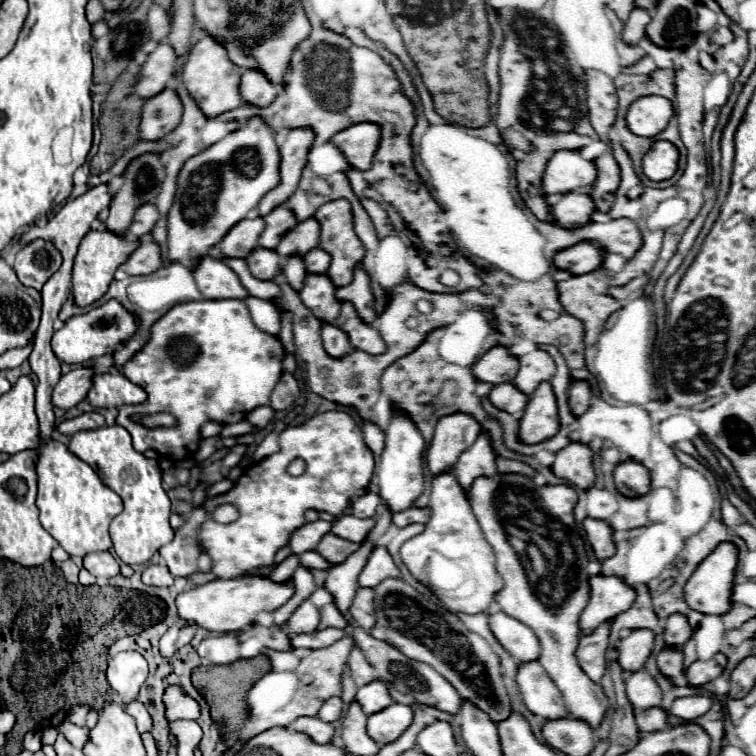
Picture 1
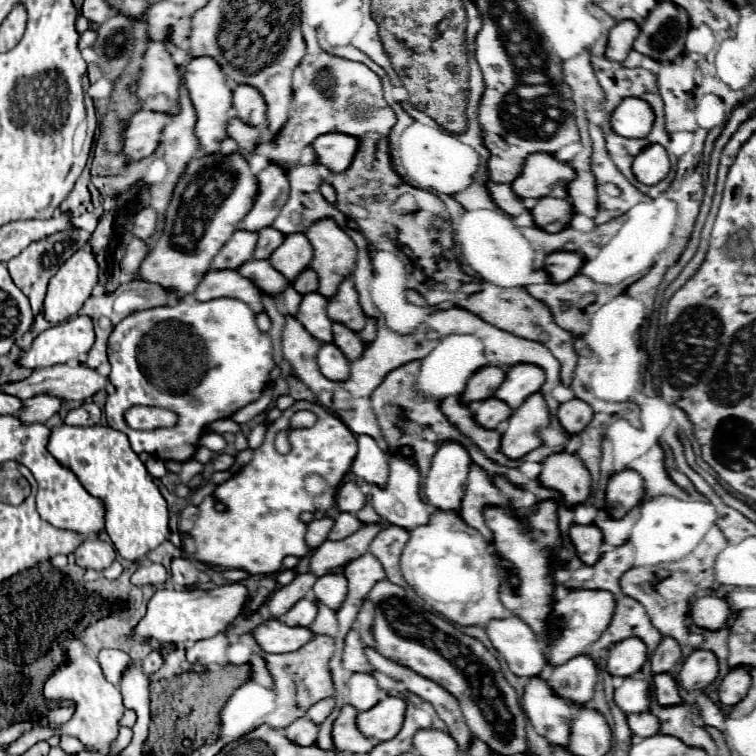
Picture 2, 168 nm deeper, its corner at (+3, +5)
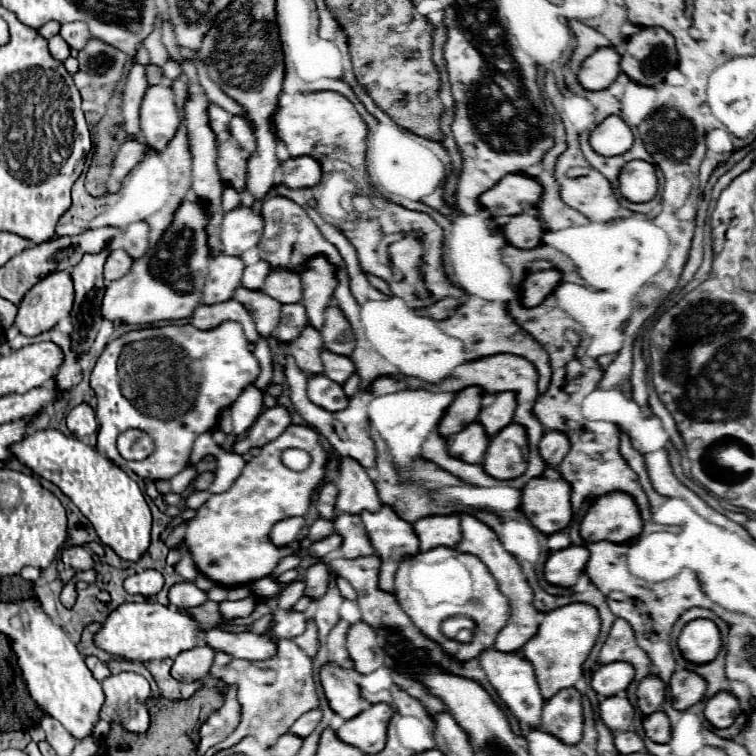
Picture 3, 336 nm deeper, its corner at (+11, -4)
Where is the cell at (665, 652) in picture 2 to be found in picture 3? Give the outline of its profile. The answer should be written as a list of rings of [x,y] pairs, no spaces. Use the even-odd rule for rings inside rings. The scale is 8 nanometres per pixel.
[[[649,673],[637,687],[637,697],[639,697],[639,709],[643,715],[649,715],[657,711],[665,699],[665,683],[657,673]]]

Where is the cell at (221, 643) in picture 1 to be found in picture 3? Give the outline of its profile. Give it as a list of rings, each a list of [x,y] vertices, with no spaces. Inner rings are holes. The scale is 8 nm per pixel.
[[[209,645],[187,649],[177,655],[177,659],[171,667],[171,675],[177,677],[179,681],[205,679],[213,665],[213,657],[215,657],[215,651]]]

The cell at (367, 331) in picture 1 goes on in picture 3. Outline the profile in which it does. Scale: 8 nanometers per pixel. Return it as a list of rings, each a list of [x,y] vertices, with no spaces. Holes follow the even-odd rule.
[[[323,349],[321,359],[325,365],[325,375],[337,383],[345,383],[349,375],[355,371],[355,365],[347,355],[337,355],[329,349]]]

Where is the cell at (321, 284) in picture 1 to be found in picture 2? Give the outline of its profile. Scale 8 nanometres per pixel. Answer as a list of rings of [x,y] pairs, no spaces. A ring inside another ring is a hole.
[[[317,292],[305,294],[297,312],[297,320],[303,324],[303,328],[321,344],[327,344],[333,340],[333,334],[331,334],[333,324],[327,318],[325,304],[327,300],[321,294]]]

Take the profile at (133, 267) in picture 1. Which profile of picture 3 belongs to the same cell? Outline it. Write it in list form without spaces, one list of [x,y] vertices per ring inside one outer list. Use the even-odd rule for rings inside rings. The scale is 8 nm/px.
[[[113,249],[109,255],[109,261],[105,263],[105,281],[115,281],[131,271],[133,257],[125,253],[125,249]]]

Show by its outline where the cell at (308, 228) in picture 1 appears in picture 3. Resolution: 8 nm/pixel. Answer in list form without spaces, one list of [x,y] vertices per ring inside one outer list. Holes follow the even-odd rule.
[[[285,267],[271,269],[271,273],[265,279],[263,291],[281,303],[301,301],[301,277],[297,271]]]

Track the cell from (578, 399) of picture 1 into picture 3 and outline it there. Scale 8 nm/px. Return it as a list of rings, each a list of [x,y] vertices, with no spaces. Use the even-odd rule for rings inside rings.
[[[545,431],[539,443],[539,453],[551,467],[557,467],[569,449],[571,449],[571,441],[563,431]]]

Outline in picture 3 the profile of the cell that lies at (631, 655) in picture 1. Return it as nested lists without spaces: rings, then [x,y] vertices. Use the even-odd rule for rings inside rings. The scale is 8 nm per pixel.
[[[613,661],[613,663],[597,663],[593,669],[591,687],[601,695],[619,695],[627,689],[627,685],[633,681],[635,669],[627,661]]]

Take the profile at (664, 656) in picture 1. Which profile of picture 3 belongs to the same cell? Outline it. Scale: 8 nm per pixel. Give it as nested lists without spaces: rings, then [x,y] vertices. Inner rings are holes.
[[[655,711],[651,715],[645,715],[643,719],[643,727],[649,739],[657,741],[657,743],[667,743],[669,735],[671,735],[671,723],[669,717],[665,715],[665,711]]]

